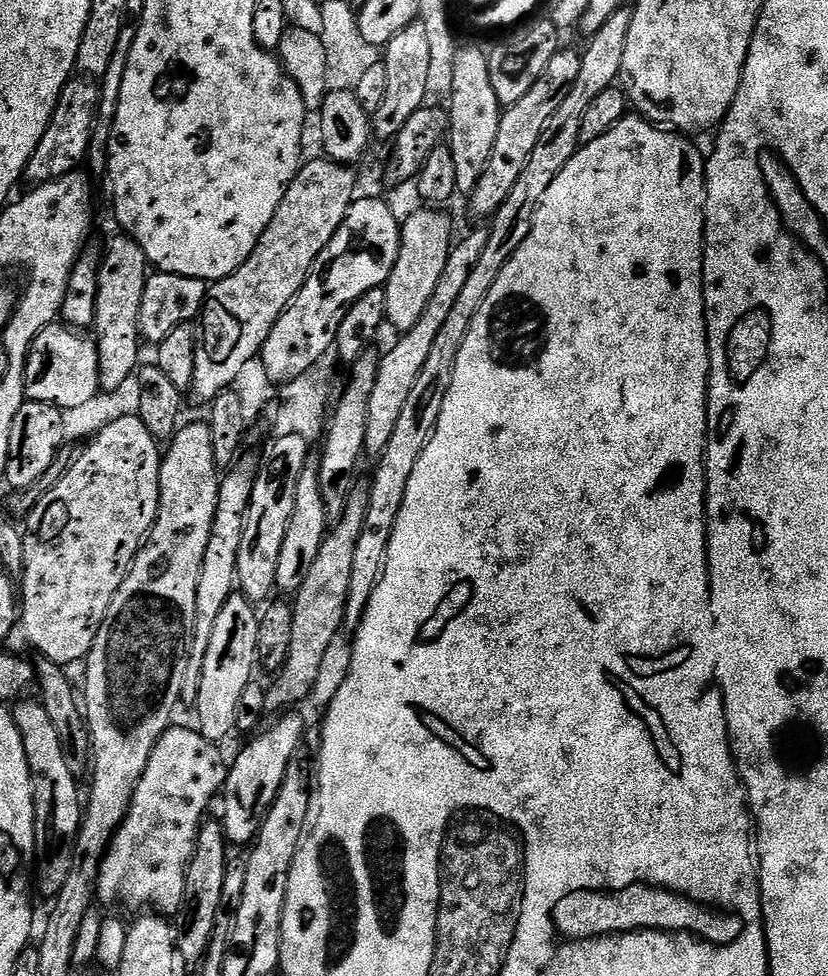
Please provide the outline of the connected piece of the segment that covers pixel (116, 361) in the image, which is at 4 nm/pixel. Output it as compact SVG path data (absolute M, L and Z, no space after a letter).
M119 235L109 242L108 249L103 249L96 299L94 339L100 359L100 387L105 393L116 392L131 376L133 379L141 363L140 307L150 275L150 265L146 254L142 254L142 246L138 246L130 235Z

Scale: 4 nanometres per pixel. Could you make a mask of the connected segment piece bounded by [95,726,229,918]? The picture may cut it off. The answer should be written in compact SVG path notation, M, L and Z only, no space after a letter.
M169 726L158 738L146 762L146 770L134 790L126 818L120 823L112 845L104 855L95 888L95 895L108 904L120 903L128 908L155 910L165 918L175 917L184 906L188 863L195 852L201 825L208 816L208 803L215 792L217 795L223 789L229 769L226 756L224 760L223 754L219 752L220 748L200 736L195 727L176 727Z

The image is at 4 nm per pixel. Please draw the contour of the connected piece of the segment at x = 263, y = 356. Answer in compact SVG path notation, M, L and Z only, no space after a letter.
M363 198L353 200L342 226L338 226L334 238L326 242L326 250L322 250L314 266L310 266L310 274L302 290L298 290L288 309L276 319L274 330L270 330L270 338L266 338L260 350L259 358L265 364L266 374L273 385L291 384L292 380L305 374L306 370L314 366L323 355L331 353L336 343L338 326L342 326L342 318L346 318L347 308L358 302L362 294L375 288L383 288L387 284L394 270L394 262L398 262L400 225L401 221L398 216L396 220L390 205L383 204L380 200L363 200Z

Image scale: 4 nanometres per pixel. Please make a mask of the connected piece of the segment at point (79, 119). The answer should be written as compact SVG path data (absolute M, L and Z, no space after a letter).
M73 78L62 90L50 126L42 134L42 142L34 150L30 162L24 168L23 179L29 185L45 184L77 171L87 161L94 143L94 129L98 124L100 89L91 79Z

